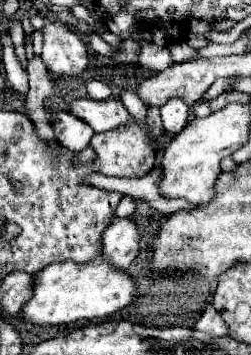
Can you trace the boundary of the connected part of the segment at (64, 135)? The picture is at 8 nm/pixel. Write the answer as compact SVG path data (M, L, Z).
M59 111L51 125L53 125L57 141L63 147L67 147L67 149L71 149L75 153L83 151L89 145L93 133L95 133L85 121L81 121L79 117L75 117L75 115L67 113L67 111Z

